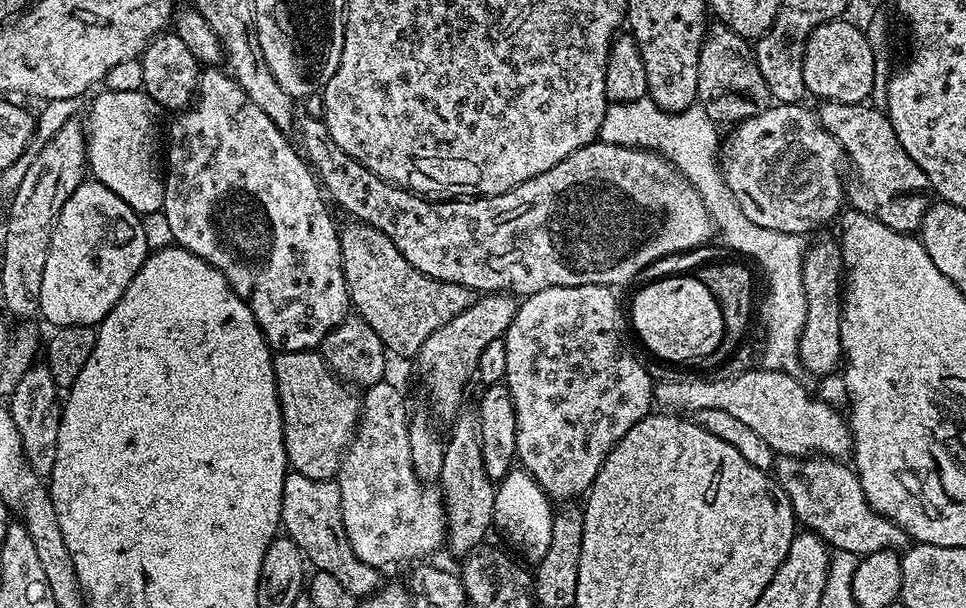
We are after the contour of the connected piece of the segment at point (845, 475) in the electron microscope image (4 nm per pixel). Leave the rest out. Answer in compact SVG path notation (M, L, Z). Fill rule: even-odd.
M784 456L774 460L774 479L782 486L797 521L807 531L816 533L829 549L849 551L863 558L876 551L904 550L909 547L907 536L891 520L875 512L847 463L833 460L831 456Z

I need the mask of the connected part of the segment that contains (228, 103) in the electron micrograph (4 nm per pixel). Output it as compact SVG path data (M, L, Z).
M208 66L201 71L196 81L196 97L194 103L175 113L176 116L172 120L172 125L166 128L166 175L164 178L164 206L162 211L166 214L166 219L170 222L170 234L173 241L179 247L190 250L198 258L202 258L210 266L214 266L226 278L226 282L233 290L238 293L242 299L250 306L250 310L254 314L254 318L258 322L258 326L262 330L262 334L268 339L269 345L273 349L281 352L310 352L319 349L322 338L326 338L326 334L330 334L330 330L334 330L334 326L338 326L344 320L345 316L350 312L350 301L348 299L348 283L346 282L346 274L342 266L342 254L340 253L340 236L338 233L338 224L332 221L332 216L328 213L328 208L324 205L326 202L325 193L322 191L322 185L315 172L312 171L307 159L298 151L297 145L287 140L285 129L274 126L274 122L270 122L270 118L266 118L266 114L262 114L262 109L254 102L250 102L250 94L246 94L246 90L242 90L242 86L238 86L236 79L232 77L223 67Z

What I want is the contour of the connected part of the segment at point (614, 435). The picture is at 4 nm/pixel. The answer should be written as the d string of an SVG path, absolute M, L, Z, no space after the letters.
M587 284L586 286L570 286L569 288L547 288L538 290L538 294L525 296L519 301L514 318L502 339L506 346L506 374L503 383L514 402L516 415L516 459L519 467L524 468L542 486L542 490L553 502L572 502L575 496L583 497L591 488L602 462L610 454L613 446L623 438L626 430L634 426L643 416L649 415L654 404L654 380L648 377L648 372L632 357L630 349L624 345L620 332L616 329L616 296L611 287L603 284Z

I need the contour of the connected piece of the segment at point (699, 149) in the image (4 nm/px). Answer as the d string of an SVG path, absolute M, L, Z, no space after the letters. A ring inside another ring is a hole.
M645 98L625 104L609 103L604 111L598 140L602 144L659 152L661 156L671 160L673 168L698 190L708 217L714 222L715 231L724 235L725 242L734 251L749 256L744 258L751 261L757 269L760 267L768 279L768 297L764 300L763 367L795 376L801 386L811 389L814 384L813 374L802 366L798 354L798 342L802 326L806 322L806 294L802 286L805 237L799 232L779 232L766 230L766 226L754 226L754 222L750 222L750 218L742 214L718 161L722 136L716 132L719 132L718 125L698 102L681 112L667 112L653 100Z

